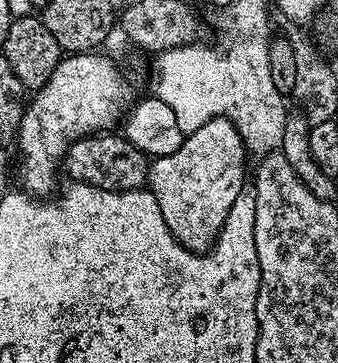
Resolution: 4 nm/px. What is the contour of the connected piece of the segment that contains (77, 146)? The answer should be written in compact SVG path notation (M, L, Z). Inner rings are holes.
M100 131L90 137L79 137L71 142L67 148L67 156L63 158L61 165L71 176L70 180L75 183L92 185L105 193L134 193L142 190L147 185L147 170L149 168L149 158L146 153L142 153L133 143L129 143L127 138L116 135L111 131Z

